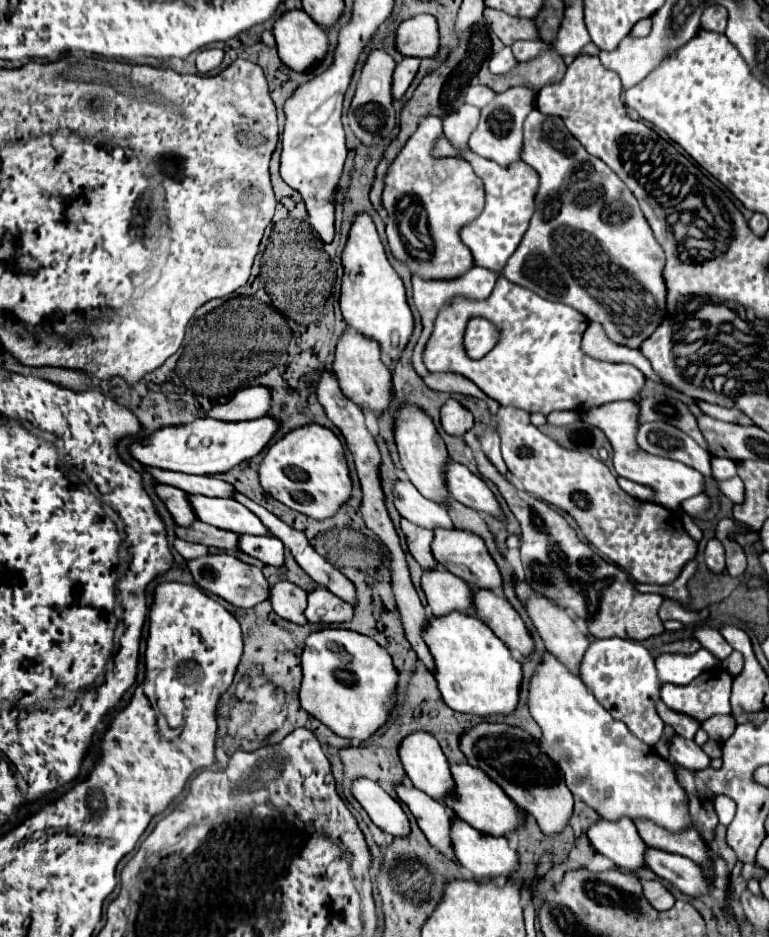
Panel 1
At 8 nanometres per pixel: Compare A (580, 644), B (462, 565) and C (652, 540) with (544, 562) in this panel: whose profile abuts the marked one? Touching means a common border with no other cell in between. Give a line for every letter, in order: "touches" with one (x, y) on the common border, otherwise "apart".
A: touches (567, 613)
B: apart
C: touches (536, 497)

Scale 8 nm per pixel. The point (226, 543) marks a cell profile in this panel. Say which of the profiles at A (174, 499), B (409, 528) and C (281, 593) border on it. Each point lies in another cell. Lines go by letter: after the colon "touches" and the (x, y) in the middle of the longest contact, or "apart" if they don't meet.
A: touches (187, 526)
B: apart
C: apart

